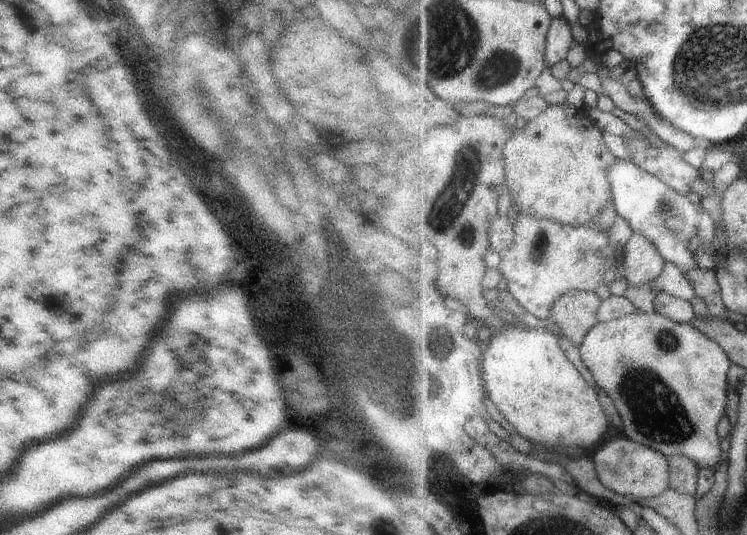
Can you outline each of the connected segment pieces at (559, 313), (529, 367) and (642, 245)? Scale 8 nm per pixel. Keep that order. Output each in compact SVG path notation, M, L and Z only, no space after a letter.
M572 290L553 305L551 318L561 327L560 330L566 338L581 346L588 334L601 322L599 311L603 301L604 298L595 291Z
M515 323L498 331L496 338L486 350L484 372L486 388L496 406L518 428L518 432L522 432L532 442L594 448L604 440L604 436L610 430L610 418L606 416L598 390L592 384L588 384L578 366L566 356L560 338L546 328L526 328L522 323Z
M634 233L625 248L625 256L627 280L634 285L654 281L666 266L664 254L656 242L642 233Z

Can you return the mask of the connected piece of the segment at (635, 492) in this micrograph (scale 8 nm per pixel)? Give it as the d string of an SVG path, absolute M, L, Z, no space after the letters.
M612 438L600 450L590 454L601 483L632 502L664 494L670 489L670 458L654 448L626 438Z

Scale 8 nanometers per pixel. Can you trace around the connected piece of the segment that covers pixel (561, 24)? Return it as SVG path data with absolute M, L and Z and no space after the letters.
M564 14L558 16L558 18L554 18L547 39L548 46L545 63L552 68L555 64L558 64L558 61L564 60L564 57L568 54L568 50L575 43L572 26Z

